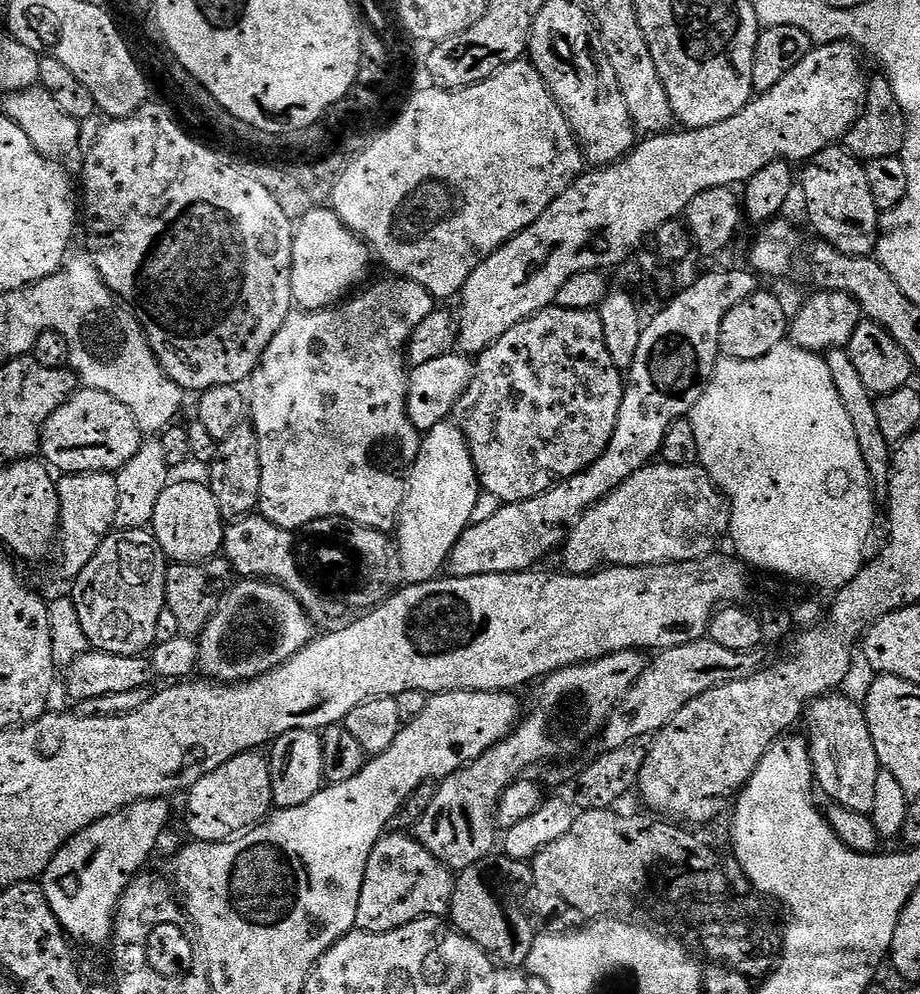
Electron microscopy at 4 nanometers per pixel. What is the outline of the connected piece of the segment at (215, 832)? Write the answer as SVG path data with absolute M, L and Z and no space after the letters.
M259 751L244 752L241 756L230 758L218 770L198 778L187 789L188 805L184 808L184 820L188 823L188 832L193 841L202 844L221 844L223 840L231 840L250 828L256 827L262 820L268 819L273 811L272 787L270 786L270 766L267 759Z

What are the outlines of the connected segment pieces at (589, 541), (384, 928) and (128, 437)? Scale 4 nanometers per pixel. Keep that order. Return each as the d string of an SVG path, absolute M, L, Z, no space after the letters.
M653 462L626 478L626 482L622 482L604 499L593 504L572 525L562 545L563 567L572 574L591 574L605 561L612 566L642 568L645 564L677 564L686 560L701 560L703 556L711 556L717 551L716 543L725 539L729 519L729 501L708 477L708 471L704 468Z
M385 834L366 862L356 928L362 932L389 932L415 920L447 917L453 883L454 876L449 868L411 835Z
M81 387L68 397L66 403L58 406L54 414L50 414L46 435L40 441L40 452L48 455L47 463L60 474L116 474L138 454L141 443L140 427L129 408L122 406L122 402L118 402L110 394Z

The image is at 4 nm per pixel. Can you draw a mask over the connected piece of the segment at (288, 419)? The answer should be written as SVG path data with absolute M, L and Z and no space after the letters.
M387 278L380 280L373 288L365 292L357 291L351 298L335 305L324 308L320 312L305 312L294 310L282 322L282 330L274 334L270 346L260 359L260 365L252 371L250 385L252 384L252 396L250 392L250 423L258 434L258 454L262 462L262 486L260 487L260 499L268 509L263 509L262 514L280 528L299 530L307 529L318 518L328 516L345 516L360 524L363 528L379 528L388 530L397 523L400 514L400 505L404 503L406 491L406 473L416 461L416 455L420 452L422 443L421 433L410 422L408 417L408 372L404 368L404 356L400 350L411 341L412 332L423 320L430 318L430 314L437 311L438 304L431 292L413 280L403 278Z

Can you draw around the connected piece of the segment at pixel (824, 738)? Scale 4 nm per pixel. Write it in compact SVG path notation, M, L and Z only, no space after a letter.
M821 694L806 708L808 720L808 750L812 754L815 783L829 796L829 801L852 812L871 813L874 806L874 786L882 771L880 759L870 738L870 726L863 707L848 696Z

